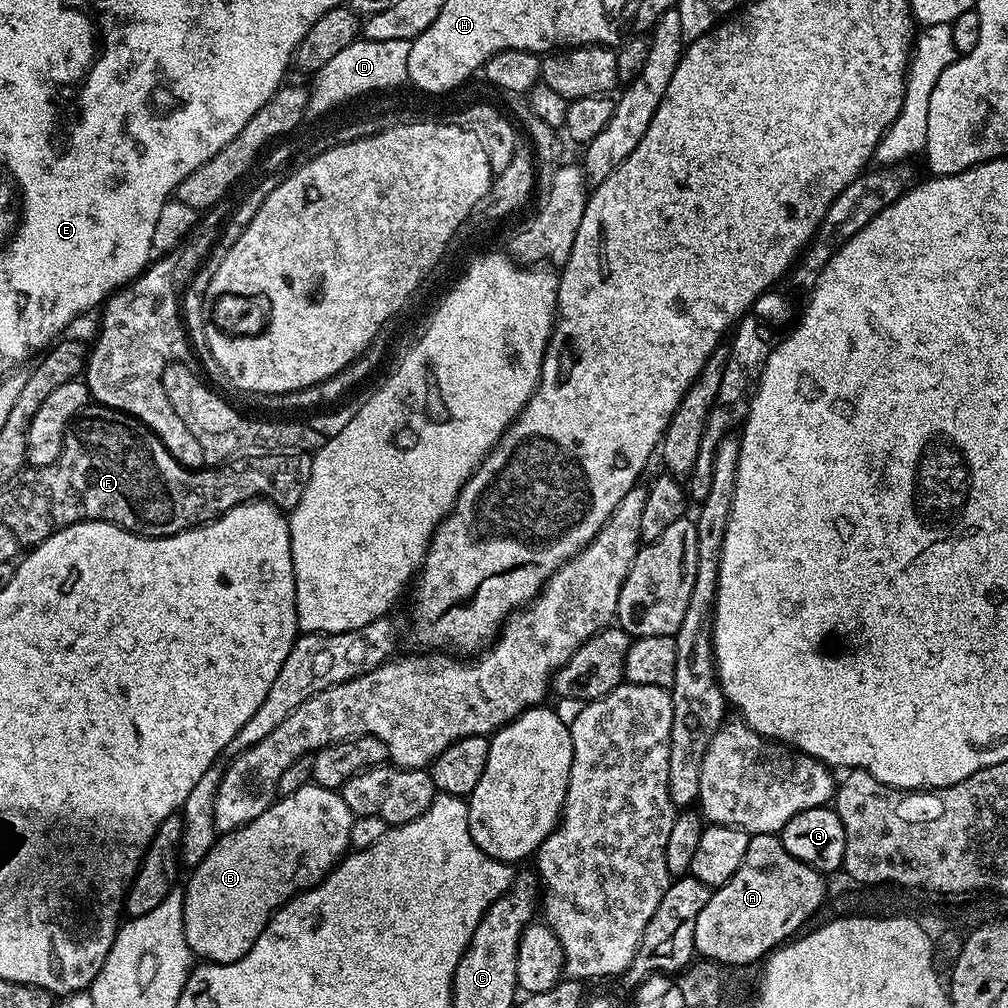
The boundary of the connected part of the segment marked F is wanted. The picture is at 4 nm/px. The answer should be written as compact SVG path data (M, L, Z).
M96 406L83 418L72 421L64 435L58 459L50 466L35 469L35 472L40 476L54 476L54 482L60 480L60 484L62 476L64 484L68 476L68 504L60 504L60 514L54 522L61 526L56 526L56 532L72 524L81 524L84 520L105 520L107 524L117 524L138 536L173 536L217 520L234 506L245 504L248 500L261 499L281 510L294 509L302 498L306 482L310 482L311 469L312 456L306 452L277 452L270 456L241 458L219 466L204 466L199 470L183 468L146 425L134 422L124 412Z

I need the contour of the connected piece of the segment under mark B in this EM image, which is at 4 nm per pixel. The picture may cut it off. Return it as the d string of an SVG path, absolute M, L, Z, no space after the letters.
M309 782L306 786L294 790L294 794L280 796L277 801L277 804L270 805L265 812L263 810L257 811L249 819L253 819L249 824L244 824L241 828L236 828L233 832L226 833L225 836L223 833L217 839L216 845L210 850L210 854L206 854L206 858L202 858L202 862L191 869L192 877L189 878L188 885L183 885L182 891L184 893L184 933L186 934L186 942L190 946L193 957L210 964L229 964L238 958L242 958L254 946L255 940L262 934L268 920L297 893L304 891L304 889L315 888L344 859L349 851L350 826L354 817L337 789L323 788Z

